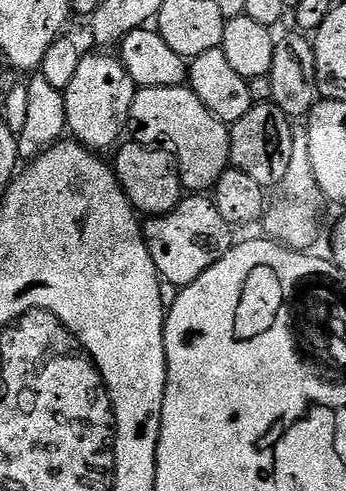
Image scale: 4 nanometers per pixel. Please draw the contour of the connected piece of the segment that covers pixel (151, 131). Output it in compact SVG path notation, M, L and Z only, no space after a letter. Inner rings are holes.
M152 87L134 94L128 133L140 145L162 146L173 153L182 173L186 191L210 191L230 165L230 131L228 126L189 87Z

